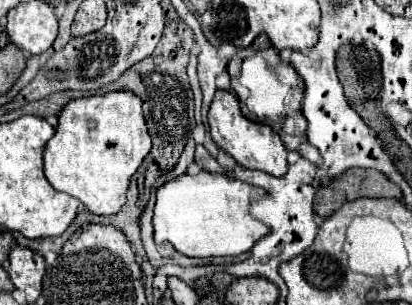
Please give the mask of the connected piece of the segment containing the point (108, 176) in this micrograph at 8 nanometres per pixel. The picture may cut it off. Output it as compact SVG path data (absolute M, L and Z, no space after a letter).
M129 91L69 101L59 113L59 125L45 149L45 177L53 189L77 197L91 213L117 213L127 201L131 177L151 151L141 105L141 99Z

